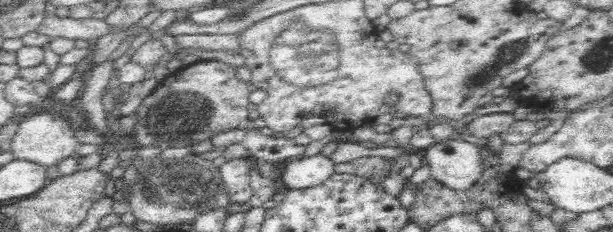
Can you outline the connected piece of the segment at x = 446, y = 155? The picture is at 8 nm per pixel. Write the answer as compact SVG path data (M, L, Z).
M455 137L455 139L447 142L432 144L422 154L424 161L427 162L430 168L431 177L452 191L465 192L483 174L485 168L484 158L480 151L481 149L473 143L462 141L460 138Z

